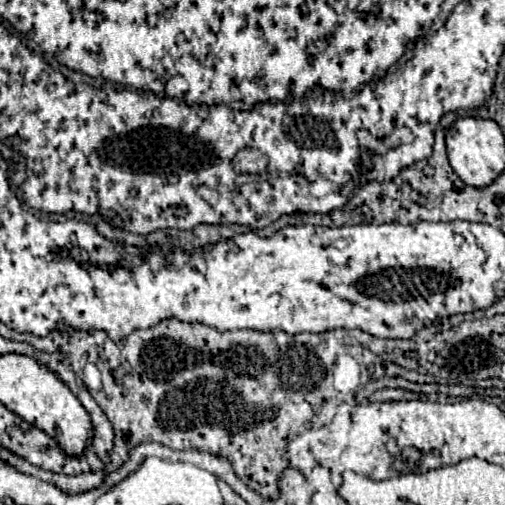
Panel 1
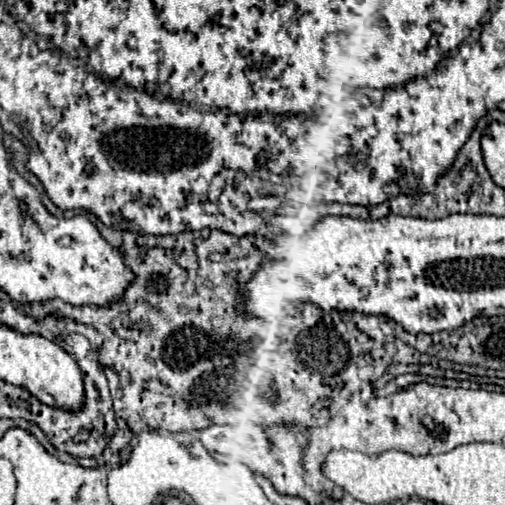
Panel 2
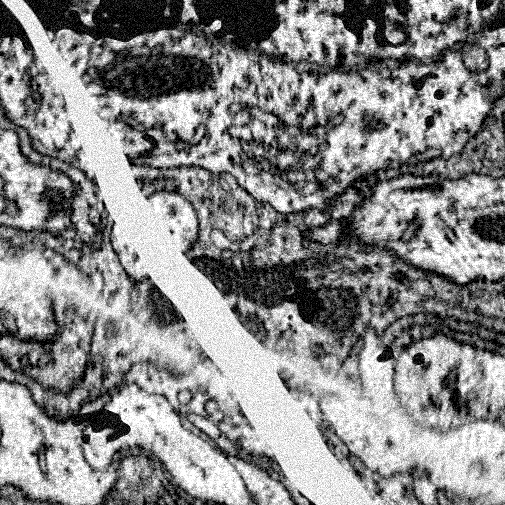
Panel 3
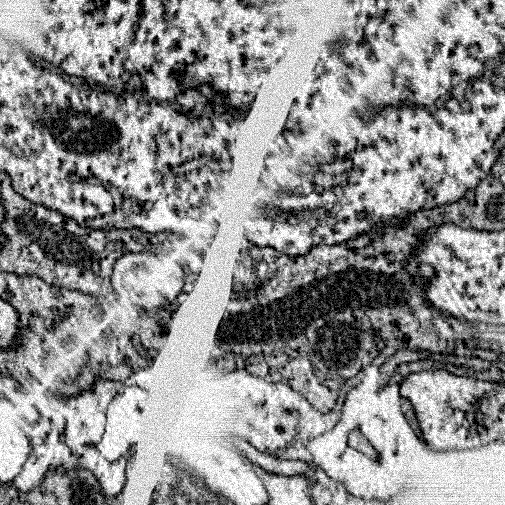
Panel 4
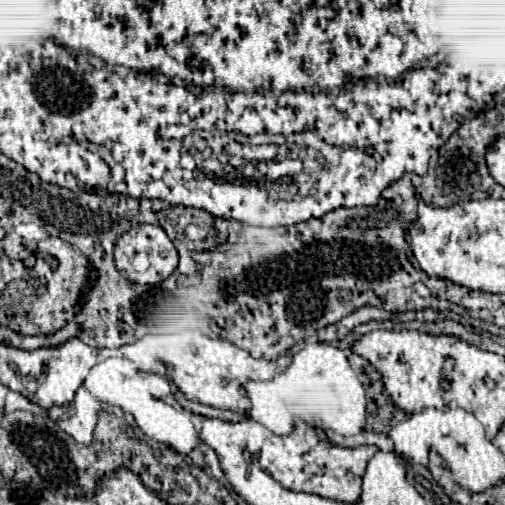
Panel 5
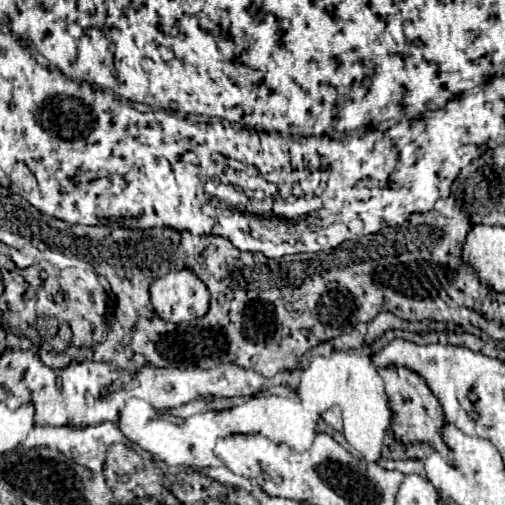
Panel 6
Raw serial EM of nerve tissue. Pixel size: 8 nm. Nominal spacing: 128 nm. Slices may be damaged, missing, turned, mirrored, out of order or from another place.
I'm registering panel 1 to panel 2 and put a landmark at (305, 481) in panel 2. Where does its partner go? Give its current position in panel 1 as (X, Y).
(287, 491)

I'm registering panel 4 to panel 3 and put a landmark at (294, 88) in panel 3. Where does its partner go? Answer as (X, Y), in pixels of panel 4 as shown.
(287, 149)

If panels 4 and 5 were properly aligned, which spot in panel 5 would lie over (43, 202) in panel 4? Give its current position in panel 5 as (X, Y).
(36, 165)

